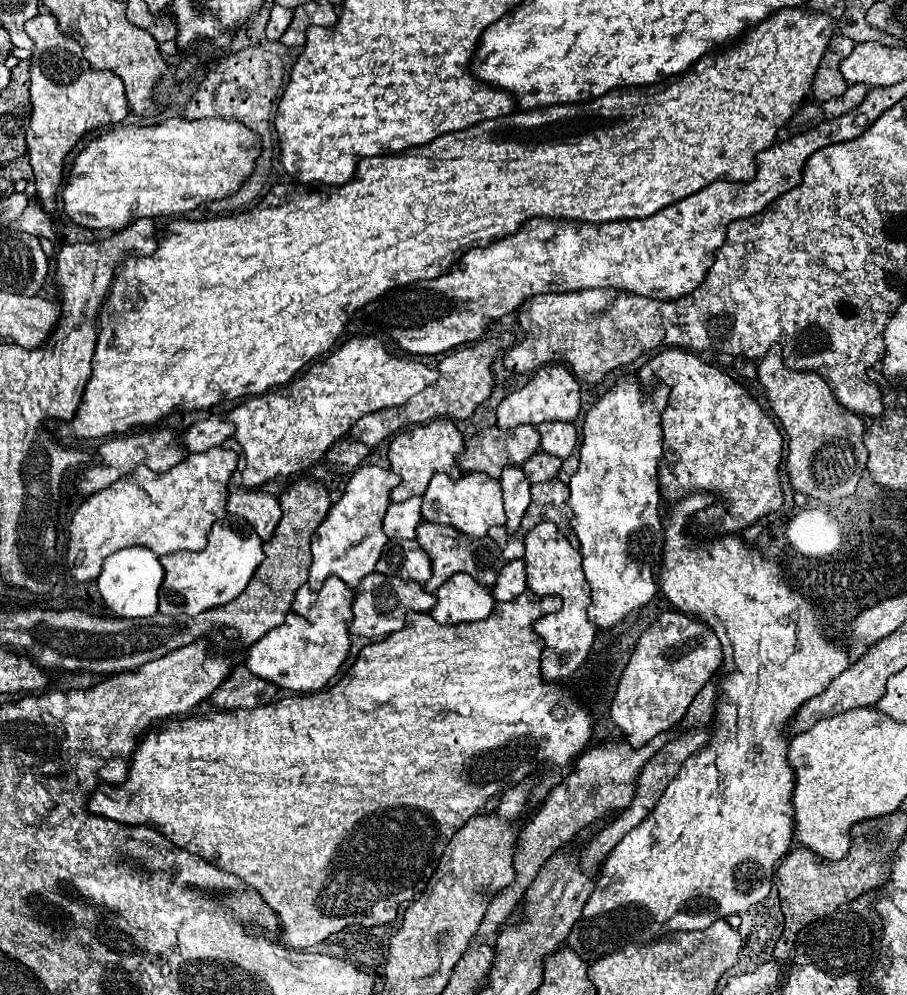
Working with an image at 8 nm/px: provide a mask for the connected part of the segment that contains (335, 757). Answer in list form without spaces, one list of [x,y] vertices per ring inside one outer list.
[[[526,589],[514,601],[498,601],[494,605],[494,613],[484,621],[460,623],[460,625],[438,625],[430,613],[408,611],[406,625],[402,631],[392,633],[388,639],[366,645],[348,675],[330,691],[310,693],[310,695],[294,695],[282,699],[278,703],[270,703],[254,709],[232,709],[232,711],[210,711],[192,715],[184,721],[168,721],[160,727],[150,729],[138,749],[134,751],[134,763],[128,769],[128,779],[114,787],[98,785],[88,801],[88,809],[96,815],[104,815],[112,821],[124,825],[146,825],[156,829],[164,837],[168,837],[176,847],[186,849],[188,853],[204,857],[210,865],[236,873],[248,885],[252,885],[262,899],[272,907],[272,911],[280,917],[280,927],[276,931],[268,931],[255,925],[255,933],[264,933],[277,941],[281,933],[281,943],[286,947],[304,949],[316,943],[322,943],[338,929],[346,929],[348,925],[384,925],[392,923],[398,915],[398,907],[402,901],[412,901],[418,891],[424,891],[424,885],[434,875],[440,857],[444,855],[446,845],[452,835],[466,825],[466,821],[474,815],[492,815],[496,813],[500,799],[508,787],[516,787],[526,777],[536,775],[538,769],[538,785],[532,787],[528,805],[520,817],[530,817],[538,805],[546,799],[546,795],[560,785],[570,773],[574,773],[576,757],[586,749],[586,743],[592,737],[594,719],[590,709],[586,709],[578,695],[558,683],[546,683],[540,673],[540,653],[544,651],[544,639],[534,631],[534,621],[546,613],[556,613],[562,609],[562,601],[556,595],[538,597],[530,589]]]

